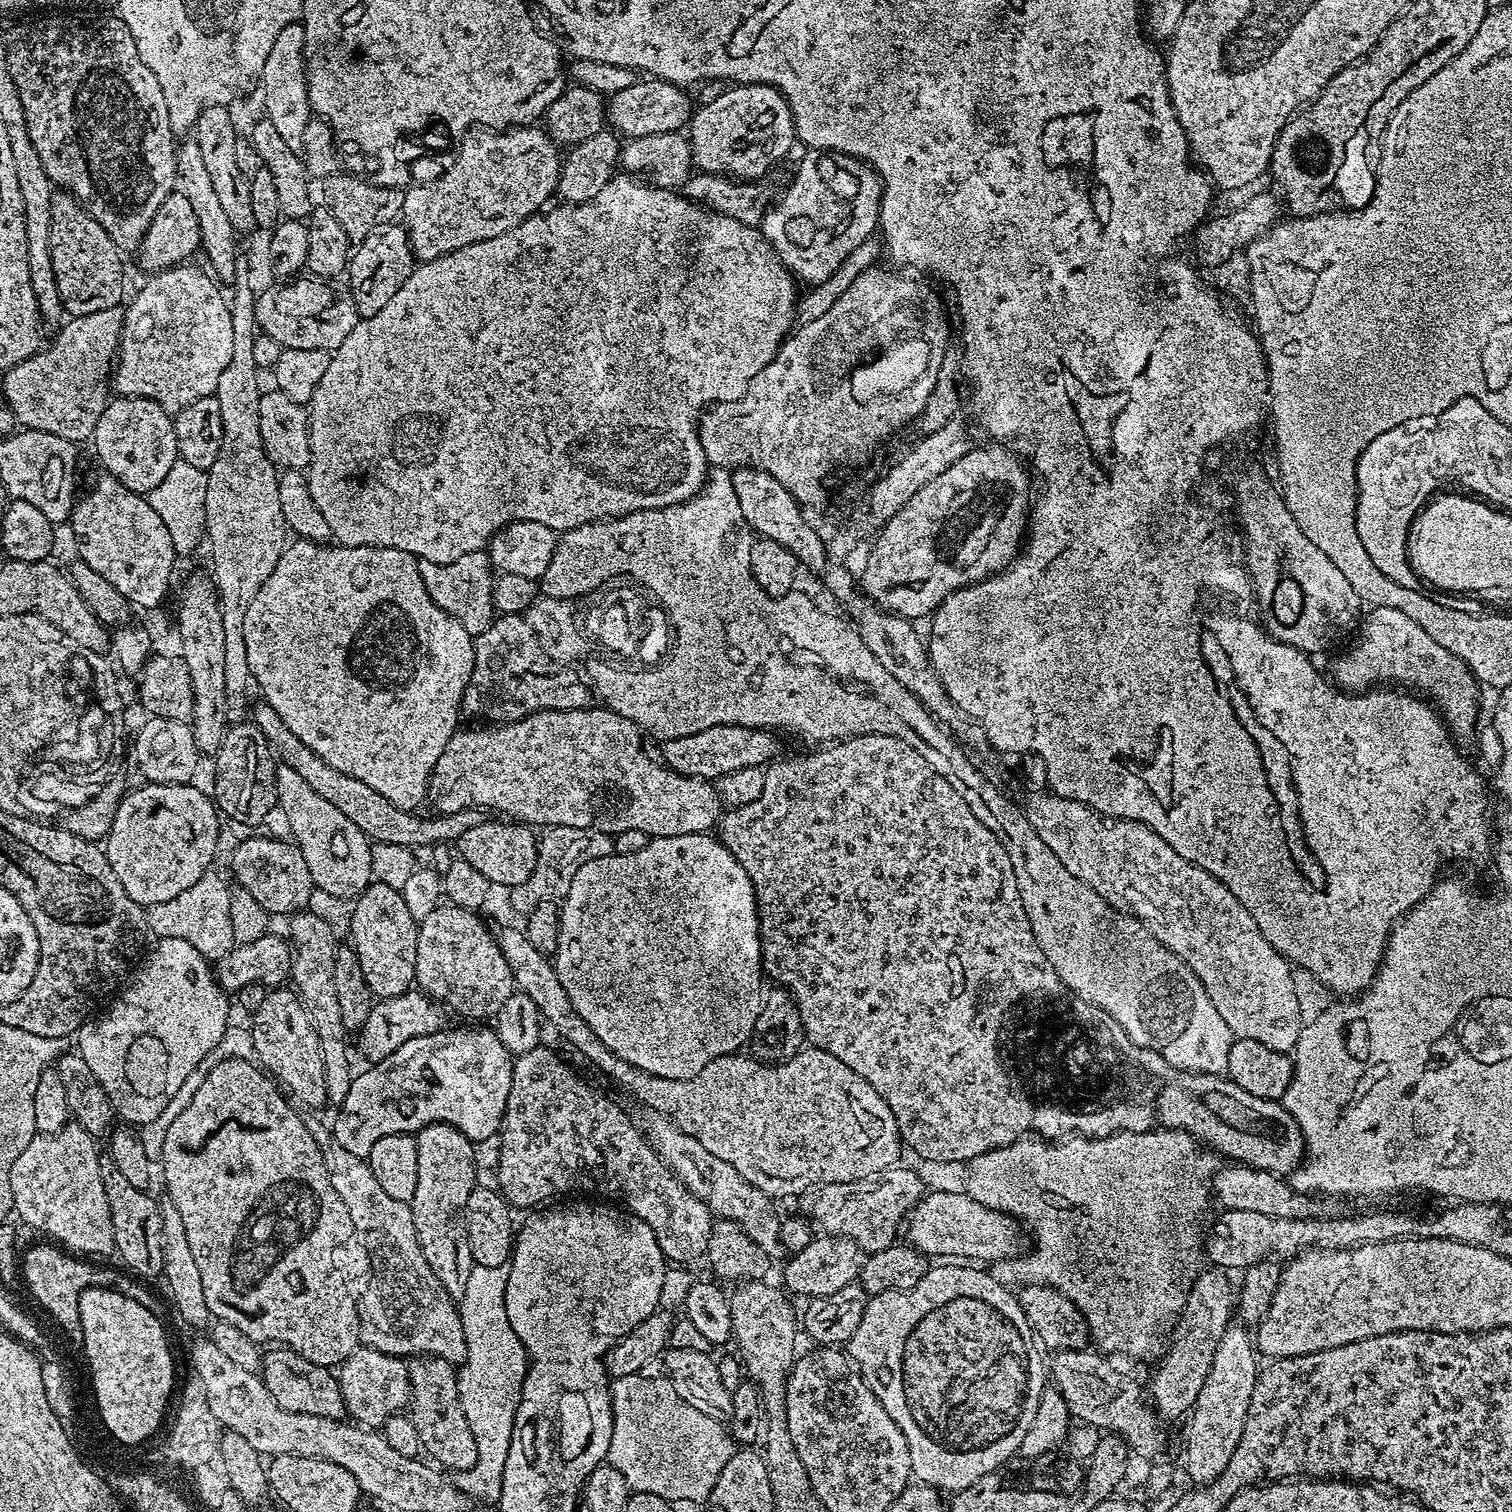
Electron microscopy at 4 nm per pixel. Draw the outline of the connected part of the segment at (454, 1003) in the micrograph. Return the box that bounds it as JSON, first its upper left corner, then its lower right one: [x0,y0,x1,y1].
[416,906,516,1022]

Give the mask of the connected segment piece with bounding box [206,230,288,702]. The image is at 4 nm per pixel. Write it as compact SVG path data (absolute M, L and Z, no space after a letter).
M258 230L249 236L246 252L241 251L235 262L234 294L229 301L234 349L214 393L222 411L223 444L214 466L208 470L206 498L206 530L208 542L212 544L214 566L212 581L220 598L220 616L223 618L226 692L232 702L242 699L253 683L245 642L250 603L273 573L288 544L288 525L278 493L280 472L262 442L261 398L264 390L260 388L260 369L254 359L254 342L258 335L256 282L274 280L276 275L270 256L269 233Z

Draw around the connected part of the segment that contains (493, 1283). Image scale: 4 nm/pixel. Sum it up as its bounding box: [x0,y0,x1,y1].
[455,1264,530,1501]

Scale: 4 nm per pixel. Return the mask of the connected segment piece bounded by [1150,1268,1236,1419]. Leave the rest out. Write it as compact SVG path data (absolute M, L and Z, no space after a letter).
M1206 1268L1200 1273L1187 1296L1187 1302L1173 1327L1174 1334L1162 1364L1152 1378L1150 1398L1157 1413L1164 1417L1176 1418L1184 1415L1196 1404L1198 1391L1210 1372L1214 1353L1222 1340L1226 1326L1232 1323L1236 1308L1234 1282L1223 1269Z

